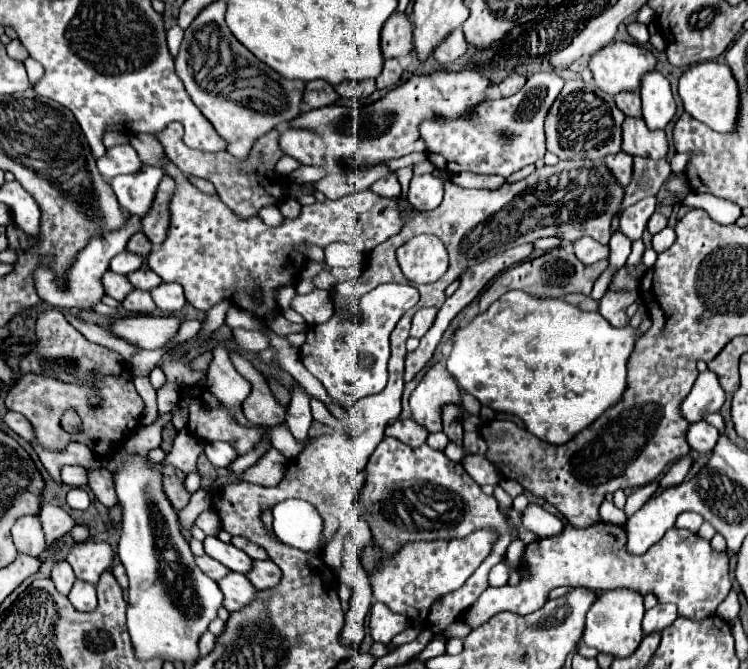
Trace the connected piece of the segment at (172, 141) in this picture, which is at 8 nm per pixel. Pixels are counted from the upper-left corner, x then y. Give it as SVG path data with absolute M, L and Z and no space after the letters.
M172 122L162 134L156 134L156 138L162 142L168 158L180 170L188 170L188 174L192 174L192 176L210 180L222 202L228 208L232 208L236 214L240 214L240 218L254 216L254 214L258 214L258 210L262 206L278 204L282 200L282 186L284 186L286 180L282 176L278 176L276 170L274 170L276 160L282 156L280 150L278 150L278 134L280 134L278 130L264 134L254 144L246 162L238 162L228 152L210 154L210 152L202 152L202 150L192 150L192 148L182 144L182 132L184 132L184 126L180 122Z

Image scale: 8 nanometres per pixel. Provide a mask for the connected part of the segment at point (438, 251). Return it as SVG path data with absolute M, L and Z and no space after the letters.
M420 234L396 252L404 276L414 284L436 282L448 268L448 254L436 234Z

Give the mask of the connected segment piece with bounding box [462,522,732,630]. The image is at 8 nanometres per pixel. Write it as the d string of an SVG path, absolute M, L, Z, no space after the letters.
M598 522L588 528L564 526L564 534L558 534L556 538L530 542L524 550L522 566L526 568L526 574L520 576L516 586L504 584L500 588L486 588L462 614L462 622L476 630L490 616L502 610L516 614L536 612L546 604L550 590L558 586L582 586L598 592L628 588L642 596L654 594L658 602L672 602L678 606L680 616L698 622L716 614L718 604L728 596L732 586L726 552L712 550L708 540L680 528L670 528L644 556L632 556L626 552L624 526L606 522Z

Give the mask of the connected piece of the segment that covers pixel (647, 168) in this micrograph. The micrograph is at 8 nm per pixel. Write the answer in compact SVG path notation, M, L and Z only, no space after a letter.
M634 158L634 172L632 172L632 180L630 184L624 188L624 198L622 198L622 206L618 210L618 214L614 216L614 224L618 224L620 214L636 204L642 198L648 196L656 196L660 186L664 184L664 180L670 176L670 164L668 160L664 162L652 162L648 158Z

